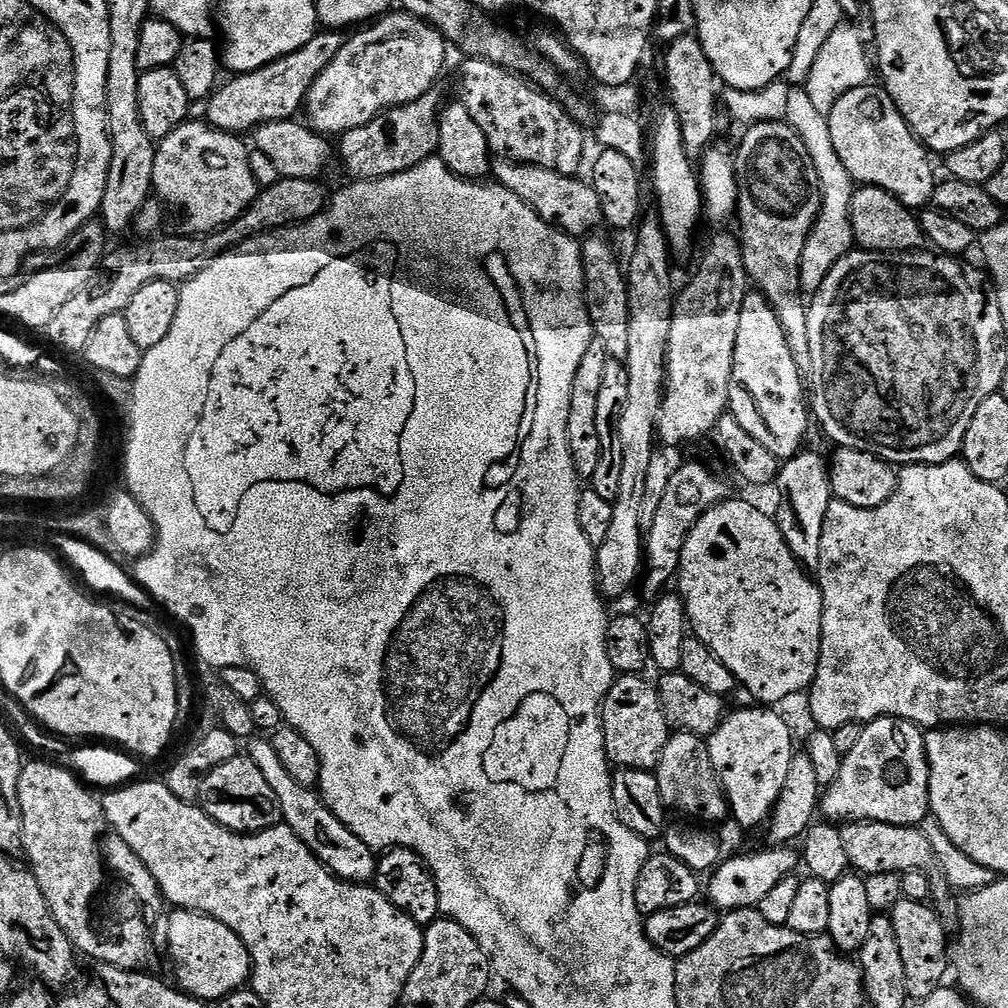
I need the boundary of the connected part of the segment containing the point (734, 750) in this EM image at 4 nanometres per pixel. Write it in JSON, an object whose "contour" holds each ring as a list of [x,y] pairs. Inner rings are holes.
{"contour":[[[752,706],[756,708],[740,708],[737,712],[729,711],[724,721],[707,737],[710,750],[710,762],[716,771],[716,777],[724,788],[724,797],[728,799],[731,819],[737,820],[744,828],[756,828],[765,823],[772,815],[772,808],[782,794],[782,786],[786,783],[786,774],[790,774],[790,762],[794,755],[792,749],[792,732],[782,717],[768,706]]]}

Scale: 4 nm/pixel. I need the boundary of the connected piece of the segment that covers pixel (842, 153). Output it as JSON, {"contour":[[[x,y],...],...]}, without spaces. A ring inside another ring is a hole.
{"contour":[[[872,87],[855,88],[834,102],[834,110],[827,116],[834,150],[857,185],[886,190],[909,210],[923,209],[931,201],[938,183],[928,161],[929,149],[917,140],[883,87]]]}

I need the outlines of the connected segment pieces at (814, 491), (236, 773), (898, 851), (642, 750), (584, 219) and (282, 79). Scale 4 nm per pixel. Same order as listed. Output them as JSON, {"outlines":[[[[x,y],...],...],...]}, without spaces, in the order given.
{"outlines":[[[[801,450],[791,460],[783,461],[776,477],[775,491],[780,491],[780,505],[774,511],[774,519],[786,546],[805,569],[816,570],[820,566],[822,550],[822,522],[826,522],[826,510],[832,501],[832,483],[828,481],[828,464],[816,452]]],[[[237,754],[230,762],[222,762],[202,782],[198,797],[199,807],[203,808],[211,820],[217,820],[223,828],[241,834],[264,832],[282,821],[282,806],[278,806],[278,794],[270,790],[262,770],[254,766],[247,754]]],[[[857,820],[848,822],[840,828],[842,842],[846,845],[846,858],[849,865],[857,873],[869,876],[870,874],[886,874],[887,872],[927,872],[931,886],[931,904],[942,914],[955,911],[956,901],[952,895],[954,889],[947,875],[934,872],[936,868],[936,852],[928,841],[928,836],[916,826],[907,824],[883,824],[873,820]]],[[[624,674],[613,679],[612,688],[604,699],[604,749],[609,761],[620,770],[655,770],[662,758],[662,750],[666,750],[666,742],[670,735],[659,691],[653,685],[651,688],[644,678],[640,674]]],[[[493,159],[491,175],[495,183],[500,184],[510,194],[517,196],[526,206],[533,208],[547,224],[559,228],[573,238],[584,238],[597,231],[604,224],[602,206],[598,194],[591,183],[580,181],[576,176],[563,176],[554,170],[540,166],[514,164],[510,160]]],[[[336,30],[321,31],[302,50],[266,66],[262,70],[241,72],[231,77],[232,81],[221,83],[206,102],[207,123],[219,132],[233,134],[255,133],[257,128],[270,122],[293,119],[296,111],[305,107],[312,83],[326,70],[328,63],[336,57],[346,43],[345,37]]]]}

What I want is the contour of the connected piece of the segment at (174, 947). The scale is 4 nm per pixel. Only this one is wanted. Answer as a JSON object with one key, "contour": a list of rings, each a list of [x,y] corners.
{"contour":[[[176,910],[168,920],[168,952],[176,963],[176,980],[181,992],[205,1002],[219,1002],[249,983],[252,955],[242,938],[222,922],[200,912]]]}

